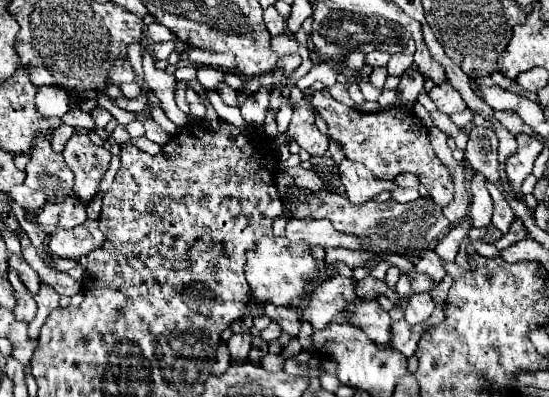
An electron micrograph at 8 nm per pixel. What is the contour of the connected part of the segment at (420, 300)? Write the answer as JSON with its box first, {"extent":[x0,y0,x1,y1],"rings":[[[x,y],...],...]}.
{"extent":[405,293,435,325],"rings":[[[413,293],[409,299],[407,299],[407,307],[405,307],[405,319],[407,323],[415,325],[415,323],[421,323],[425,319],[429,319],[429,315],[433,313],[435,309],[435,301],[429,293]]]}

